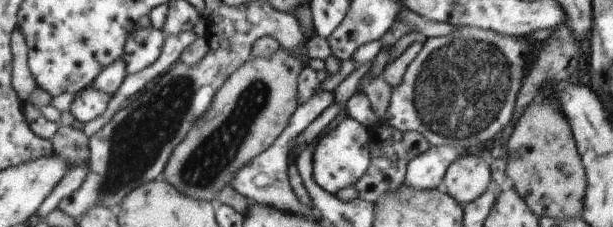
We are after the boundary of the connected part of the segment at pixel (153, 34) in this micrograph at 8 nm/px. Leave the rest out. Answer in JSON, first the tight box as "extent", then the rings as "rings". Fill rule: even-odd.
{"extent":[122,25,166,74],"rings":[[[154,25],[137,28],[125,45],[122,59],[127,63],[127,72],[135,74],[150,67],[160,57],[166,33]]]}

